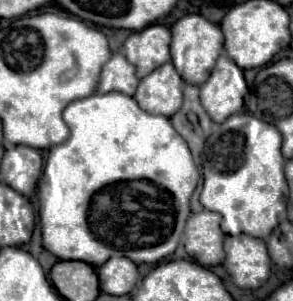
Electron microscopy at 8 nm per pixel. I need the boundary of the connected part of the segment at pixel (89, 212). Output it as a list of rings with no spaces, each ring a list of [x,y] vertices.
[[[119,92],[91,94],[89,98],[75,100],[63,110],[63,120],[69,126],[71,136],[63,144],[57,144],[49,150],[43,176],[39,178],[39,184],[37,184],[39,186],[39,222],[41,222],[41,230],[43,230],[43,248],[47,248],[51,254],[55,254],[61,260],[81,260],[81,262],[87,262],[97,268],[103,262],[107,262],[107,258],[111,258],[115,254],[131,258],[137,264],[139,262],[155,264],[155,262],[161,262],[163,258],[171,256],[179,244],[181,234],[183,234],[183,228],[185,228],[185,222],[189,216],[189,200],[199,182],[199,170],[195,168],[191,150],[189,150],[187,142],[175,132],[175,128],[171,126],[171,120],[167,116],[153,116],[153,114],[141,110],[137,106],[135,98],[131,98],[127,94],[119,94]]]

